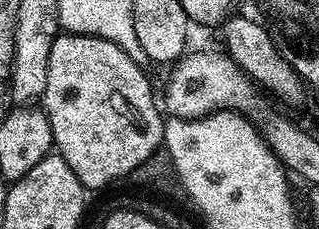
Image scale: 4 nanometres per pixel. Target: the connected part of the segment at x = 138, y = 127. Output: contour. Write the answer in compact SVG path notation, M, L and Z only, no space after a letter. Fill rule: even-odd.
M61 33L51 45L43 110L51 121L56 154L71 165L71 173L79 177L82 187L105 187L116 179L124 180L136 166L143 165L162 146L165 124L158 100L157 103L153 100L153 87L145 76L145 69L142 64L131 61L119 45L94 35Z

